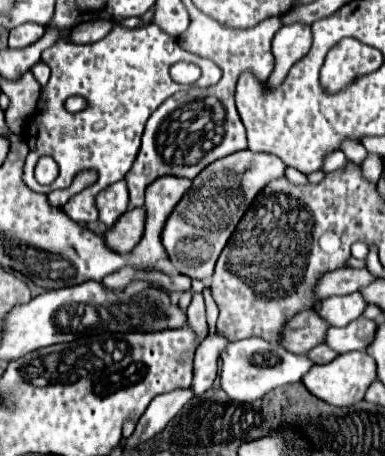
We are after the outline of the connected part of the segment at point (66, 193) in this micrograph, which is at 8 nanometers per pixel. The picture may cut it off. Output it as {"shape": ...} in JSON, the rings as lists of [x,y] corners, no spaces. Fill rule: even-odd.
{"shape":[[[74,188],[56,190],[56,192],[50,192],[50,194],[48,194],[48,202],[50,202],[52,206],[56,206],[56,208],[62,208],[62,206],[70,200],[70,196],[74,196]]]}

